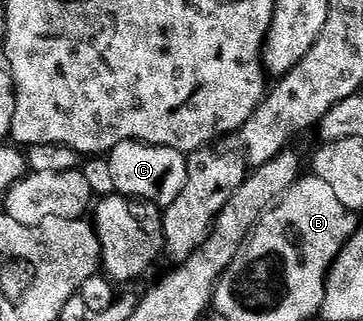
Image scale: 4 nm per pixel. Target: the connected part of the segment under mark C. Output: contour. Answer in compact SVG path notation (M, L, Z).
M142 141L117 143L106 158L109 175L113 175L115 193L128 199L138 199L152 205L166 207L177 199L187 178L187 157L179 149L144 145Z

